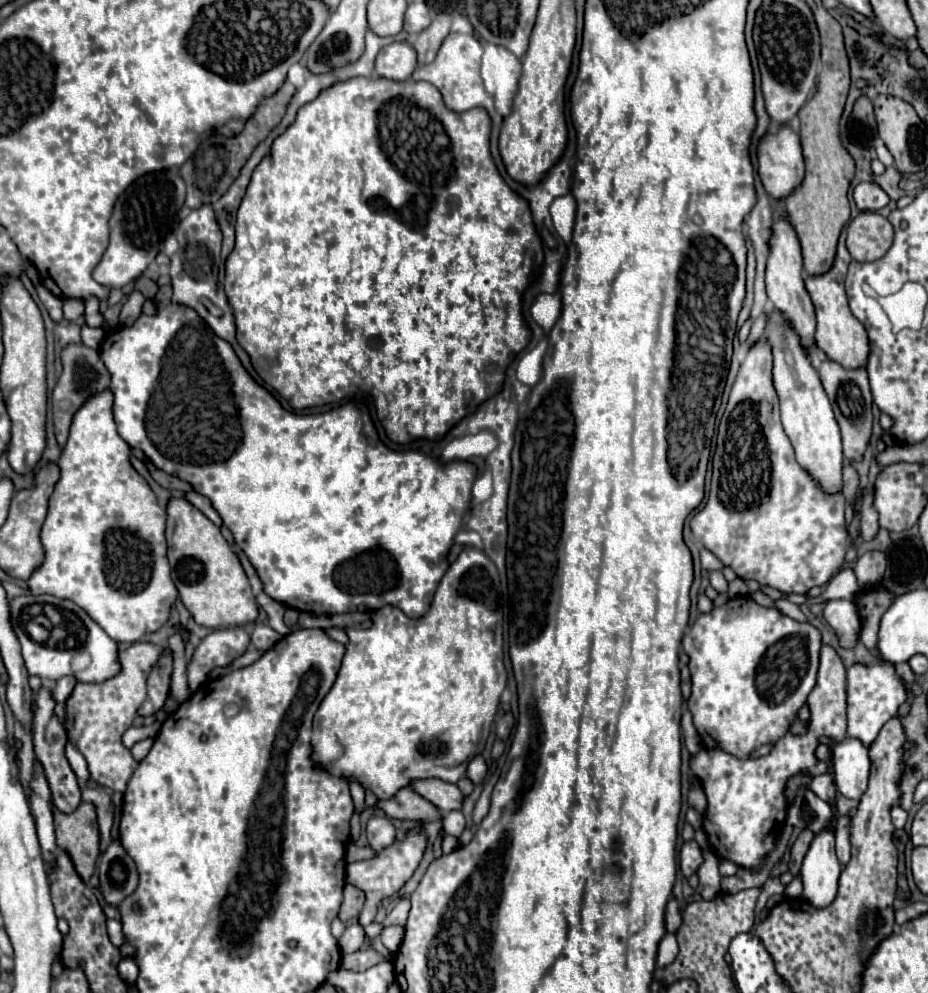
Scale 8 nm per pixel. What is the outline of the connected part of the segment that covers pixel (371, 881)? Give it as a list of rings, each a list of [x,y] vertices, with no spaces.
[[[411,828],[403,840],[395,840],[391,846],[383,848],[377,852],[377,856],[369,858],[369,860],[361,860],[361,862],[353,862],[347,866],[347,882],[357,886],[359,890],[365,892],[367,900],[365,900],[365,906],[359,914],[359,924],[361,926],[367,926],[373,922],[375,918],[375,910],[377,906],[381,904],[383,898],[389,898],[393,894],[397,894],[405,882],[413,876],[413,872],[417,870],[423,854],[425,854],[425,848],[429,844],[429,836],[423,828]]]

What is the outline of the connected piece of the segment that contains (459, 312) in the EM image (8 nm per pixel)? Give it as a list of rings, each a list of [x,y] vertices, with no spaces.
[[[351,78],[323,90],[313,102],[301,106],[295,122],[273,142],[271,158],[263,158],[255,168],[237,212],[237,242],[225,262],[225,294],[235,314],[241,348],[249,354],[263,382],[273,386],[293,410],[335,404],[347,398],[347,390],[367,388],[389,440],[409,444],[417,438],[445,436],[487,398],[501,392],[507,366],[531,340],[531,328],[521,310],[521,294],[541,274],[543,246],[527,202],[505,184],[493,164],[489,130],[491,120],[483,108],[455,114],[445,108],[439,90],[429,82]]]

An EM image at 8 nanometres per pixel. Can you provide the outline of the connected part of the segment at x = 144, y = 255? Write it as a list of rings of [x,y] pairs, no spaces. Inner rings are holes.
[[[177,170],[153,172],[137,182],[133,182],[123,196],[115,202],[113,214],[109,218],[111,240],[101,258],[101,262],[93,270],[93,278],[107,288],[123,288],[149,266],[149,262],[163,248],[165,236],[173,230],[173,224],[179,222],[179,210],[185,202],[185,182],[181,180]]]

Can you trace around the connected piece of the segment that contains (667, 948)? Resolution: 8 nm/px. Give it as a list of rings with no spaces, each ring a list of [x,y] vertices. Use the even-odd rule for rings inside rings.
[[[665,934],[659,942],[659,954],[657,954],[657,966],[663,968],[667,964],[671,964],[677,956],[679,948],[677,948],[677,940],[675,940],[675,934]]]

